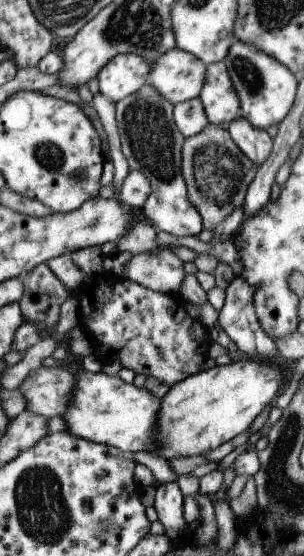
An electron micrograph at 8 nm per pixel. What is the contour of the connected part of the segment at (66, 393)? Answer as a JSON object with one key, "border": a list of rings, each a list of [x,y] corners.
{"border":[[[39,367],[30,370],[18,388],[25,398],[25,409],[54,418],[64,416],[72,402],[76,375],[61,367]]]}

